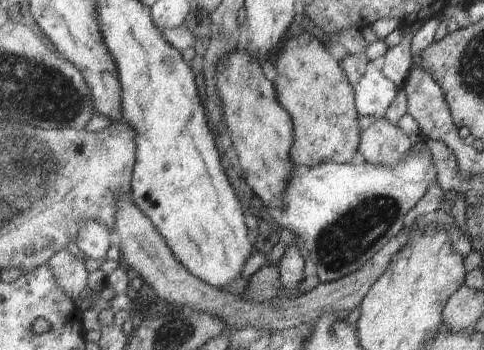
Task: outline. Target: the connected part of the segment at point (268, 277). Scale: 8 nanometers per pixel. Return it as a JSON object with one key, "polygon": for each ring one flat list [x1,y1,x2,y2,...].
{"polygon":[[271,265,260,268,249,277,247,292,242,295,248,302,266,302,277,298,284,286,280,280,280,267]]}

